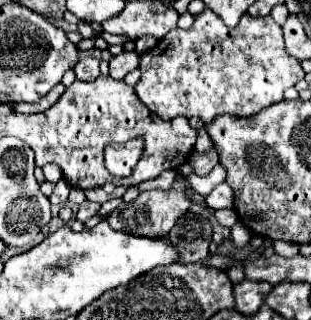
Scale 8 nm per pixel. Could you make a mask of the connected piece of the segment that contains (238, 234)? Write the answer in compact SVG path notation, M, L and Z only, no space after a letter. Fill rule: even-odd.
M235 223L231 227L231 243L233 243L233 247L243 249L249 241L251 241L251 233L247 229L243 229L239 223Z

